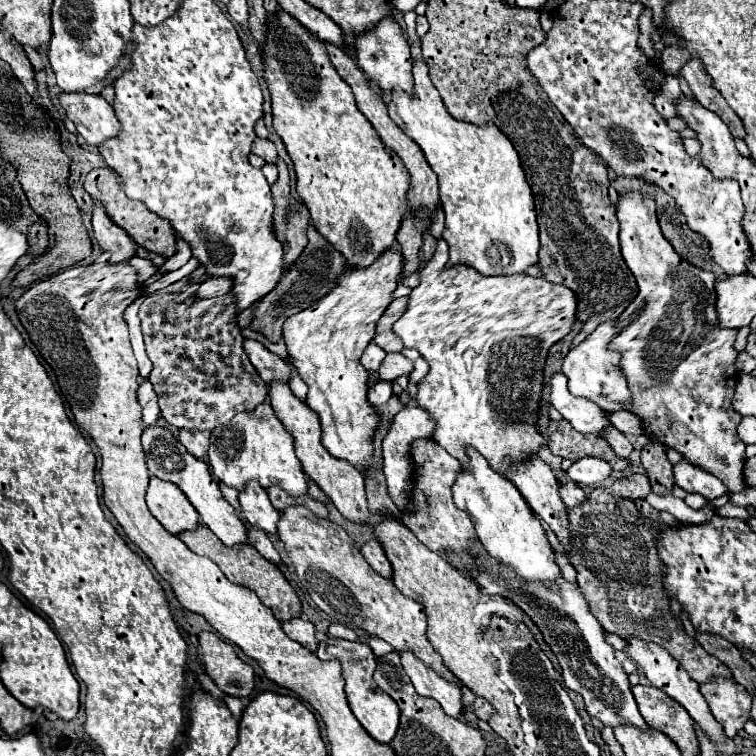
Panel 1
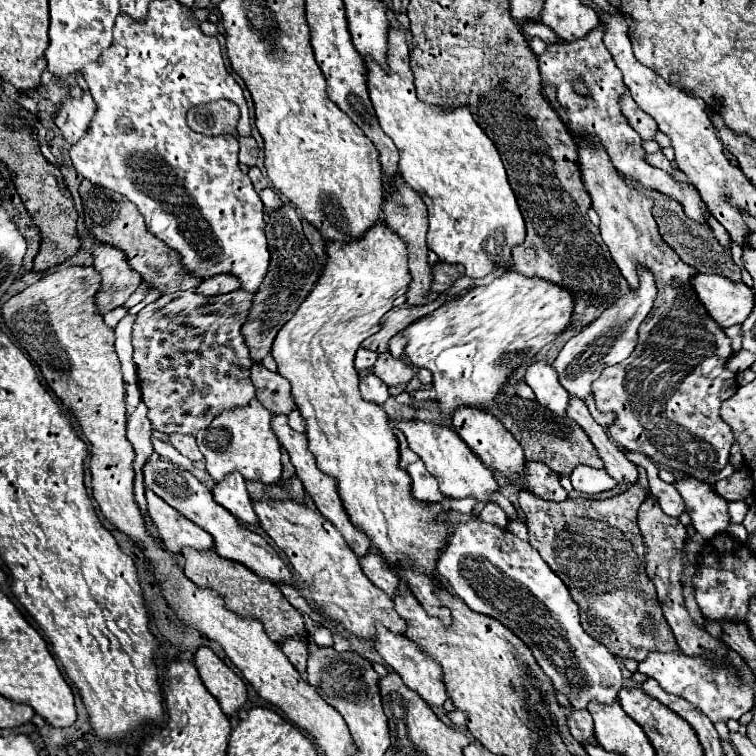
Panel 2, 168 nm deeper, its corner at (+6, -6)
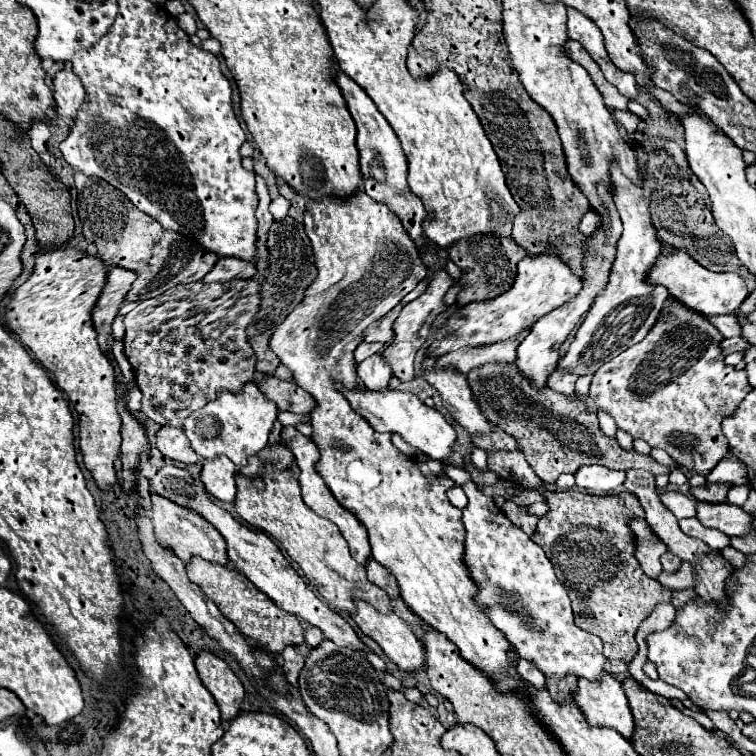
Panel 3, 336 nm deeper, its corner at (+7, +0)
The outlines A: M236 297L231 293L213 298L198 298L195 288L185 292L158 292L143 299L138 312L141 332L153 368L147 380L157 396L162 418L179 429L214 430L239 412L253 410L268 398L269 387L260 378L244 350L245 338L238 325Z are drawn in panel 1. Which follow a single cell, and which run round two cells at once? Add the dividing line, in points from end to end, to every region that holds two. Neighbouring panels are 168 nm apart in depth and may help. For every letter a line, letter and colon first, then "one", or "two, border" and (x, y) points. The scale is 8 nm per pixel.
A: one

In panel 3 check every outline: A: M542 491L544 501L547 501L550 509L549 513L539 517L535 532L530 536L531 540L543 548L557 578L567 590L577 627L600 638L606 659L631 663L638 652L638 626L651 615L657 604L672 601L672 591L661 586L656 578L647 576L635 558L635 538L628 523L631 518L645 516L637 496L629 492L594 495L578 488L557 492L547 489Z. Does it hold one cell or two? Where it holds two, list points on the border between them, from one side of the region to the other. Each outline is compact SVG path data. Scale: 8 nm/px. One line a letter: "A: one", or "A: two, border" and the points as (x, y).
A: one

